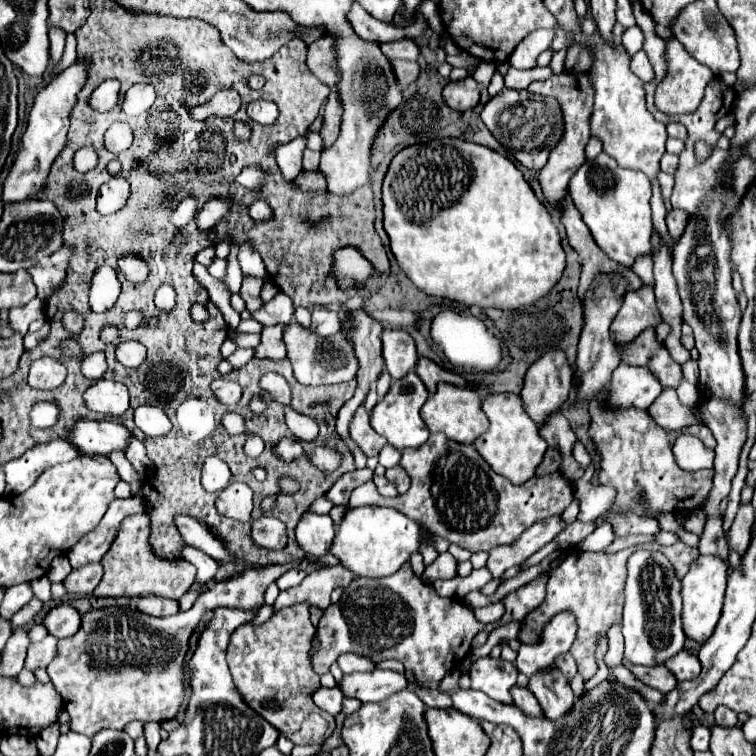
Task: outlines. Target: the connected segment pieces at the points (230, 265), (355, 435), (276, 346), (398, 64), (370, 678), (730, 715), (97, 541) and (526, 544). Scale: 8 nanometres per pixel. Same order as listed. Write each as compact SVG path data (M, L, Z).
M232 244L230 246L230 254L226 258L226 276L222 278L222 282L226 284L230 294L236 294L240 284L242 284L242 270L240 270L236 254L238 254L238 244Z
M364 404L358 406L358 410L350 422L350 436L366 456L378 456L378 452L386 446L386 440L382 440L382 436L378 436L370 428L370 416L368 416Z
M278 324L278 326L270 326L264 328L262 332L262 340L260 344L254 348L254 358L268 358L268 360L284 360L286 358L286 344L284 344L284 330L290 324Z
M392 60L392 64L394 64L394 72L396 72L396 76L398 76L398 84L400 84L402 88L406 88L406 86L410 86L412 82L418 80L418 76L420 76L420 66L418 66L418 62Z
M370 670L344 676L340 688L348 698L358 698L360 702L382 702L392 694L406 690L408 678L404 672L396 670Z
M726 706L716 708L714 716L716 716L716 724L718 724L718 726L722 726L722 728L734 728L734 726L738 724L736 712L734 712L734 710L730 710L730 708L726 708Z
M126 498L126 500L114 500L108 508L108 512L104 514L104 518L100 520L100 524L86 534L78 544L74 544L68 552L68 560L72 564L72 568L82 568L86 564L92 562L100 562L102 556L108 552L110 544L114 542L122 522L126 516L132 514L140 514L144 512L144 500L142 498Z
M560 516L534 524L532 528L524 530L522 536L518 540L514 540L512 544L492 548L488 552L486 568L492 572L492 576L500 578L508 568L522 564L526 558L530 558L544 544L552 542L562 528L564 528L564 522Z

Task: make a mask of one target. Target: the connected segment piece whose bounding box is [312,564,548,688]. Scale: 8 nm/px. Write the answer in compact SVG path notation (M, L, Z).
M404 564L394 576L358 578L344 588L344 594L336 604L330 604L324 610L316 630L320 650L312 656L312 668L316 674L326 674L338 656L350 652L366 656L372 662L394 658L406 666L410 676L414 674L414 680L420 686L438 688L442 676L468 656L470 642L478 632L492 632L502 624L523 620L528 612L536 610L544 602L546 582L548 574L540 574L540 578L534 578L532 582L504 596L502 604L506 614L502 616L502 622L483 624L460 600L442 598L430 584L416 578L410 564Z

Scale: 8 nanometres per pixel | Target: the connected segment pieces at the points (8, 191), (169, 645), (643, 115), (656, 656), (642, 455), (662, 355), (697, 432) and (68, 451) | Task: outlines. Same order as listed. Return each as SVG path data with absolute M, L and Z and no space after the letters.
M76 58L76 62L70 64L64 72L60 72L54 82L50 82L42 92L38 92L36 102L28 114L28 128L22 136L22 146L10 168L10 174L4 180L4 190L2 190L4 202L28 200L30 196L40 194L44 190L50 168L66 146L70 112L78 102L78 92L88 80L88 70L90 70L90 58Z
M298 562L294 564L274 564L266 566L264 570L246 570L236 578L230 578L228 582L216 582L206 590L204 594L198 596L194 606L186 612L166 616L166 618L156 618L142 614L140 610L132 606L108 606L108 608L98 608L82 614L82 624L78 632L70 638L58 640L58 654L48 666L48 676L58 690L58 694L64 700L64 710L70 714L72 724L70 728L74 732L80 732L88 738L94 736L94 732L102 728L114 728L122 730L128 722L140 720L140 722L164 722L176 718L184 696L184 660L188 652L188 642L192 632L198 628L206 612L214 612L216 608L238 608L244 612L258 612L264 606L264 592L266 588L276 582L286 570L296 568Z
M594 33L594 36L576 34L565 48L553 55L549 67L554 74L563 72L566 52L574 42L588 44L594 50L594 64L590 68L590 76L594 80L594 90L596 90L594 110L590 116L592 136L604 144L604 152L616 158L620 166L640 170L648 176L648 180L656 180L660 174L660 158L666 152L664 144L668 134L666 134L666 126L662 122L656 122L652 114L646 110L642 80L634 72L630 72L630 56L622 52L620 44L618 48L606 48L606 44L598 40L598 33Z
M636 550L628 562L628 580L626 580L626 604L622 634L626 642L624 658L630 664L638 666L660 666L668 658L684 650L684 632L680 622L682 598L680 598L680 580L674 574L672 564L662 556L662 552Z
M606 388L590 402L590 438L598 454L598 482L616 490L614 512L634 512L642 518L654 518L664 512L692 512L700 510L712 490L710 470L684 472L674 462L672 446L682 432L666 432L658 428L646 410L626 408L618 414L606 412L602 400Z
M646 328L628 344L618 344L620 360L630 366L650 368L662 388L678 388L682 382L682 366L670 356L666 346L656 338L654 328Z
M704 424L688 426L688 428L684 428L684 432L686 432L686 434L694 434L694 436L698 436L698 438L708 446L708 448L714 448L714 446L716 446L716 440L714 440L714 436L712 436L710 428L706 428Z
M52 440L46 444L38 444L24 456L2 465L2 470L6 472L6 494L16 496L24 492L42 472L46 472L58 462L66 462L78 456L82 456L82 452L68 444L68 440Z

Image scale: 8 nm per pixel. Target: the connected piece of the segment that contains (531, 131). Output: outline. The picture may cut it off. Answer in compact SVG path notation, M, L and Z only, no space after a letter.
M504 88L494 98L486 102L480 114L482 122L494 134L494 138L526 168L540 170L554 144L558 144L562 136L562 112L554 98L530 94L526 90L508 90Z

